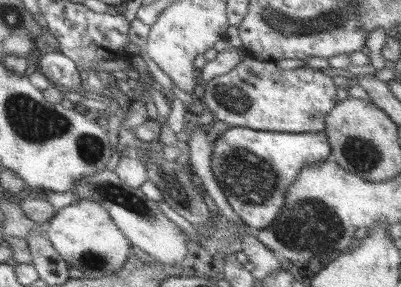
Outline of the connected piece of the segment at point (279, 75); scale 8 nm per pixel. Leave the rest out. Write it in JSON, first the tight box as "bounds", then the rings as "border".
{"bounds":[200,57,338,134],"border":[[[246,57],[233,70],[218,76],[202,87],[200,96],[215,121],[226,122],[227,128],[242,127],[260,131],[285,131],[290,134],[320,134],[325,130],[326,115],[338,100],[336,86],[328,74],[304,64],[294,70],[280,70],[274,63]]]}

